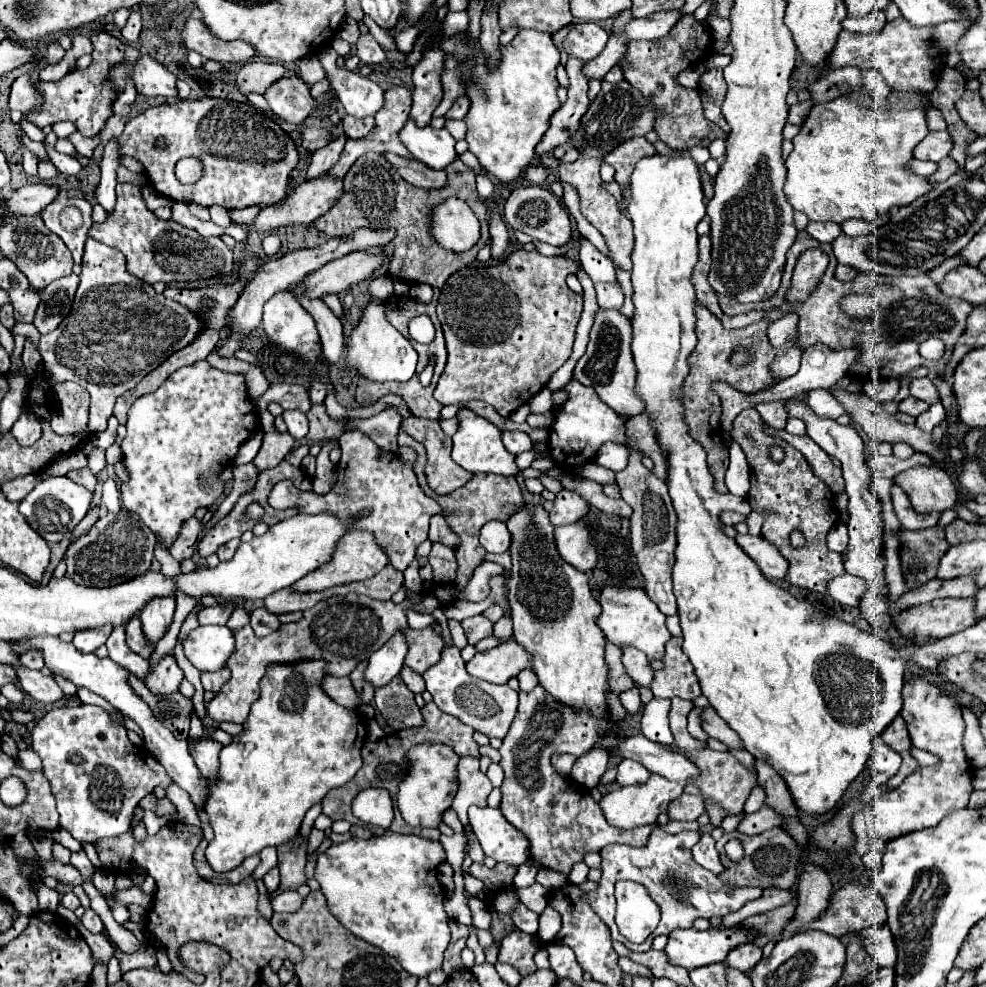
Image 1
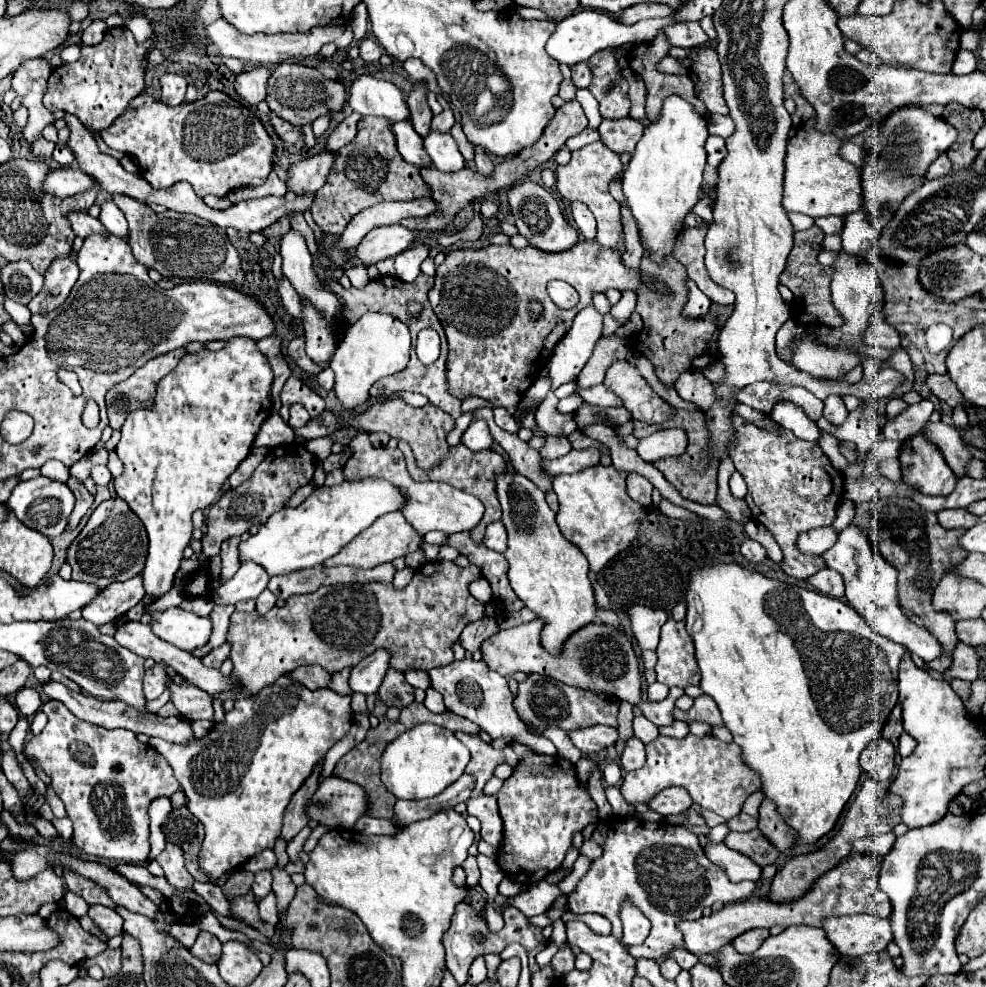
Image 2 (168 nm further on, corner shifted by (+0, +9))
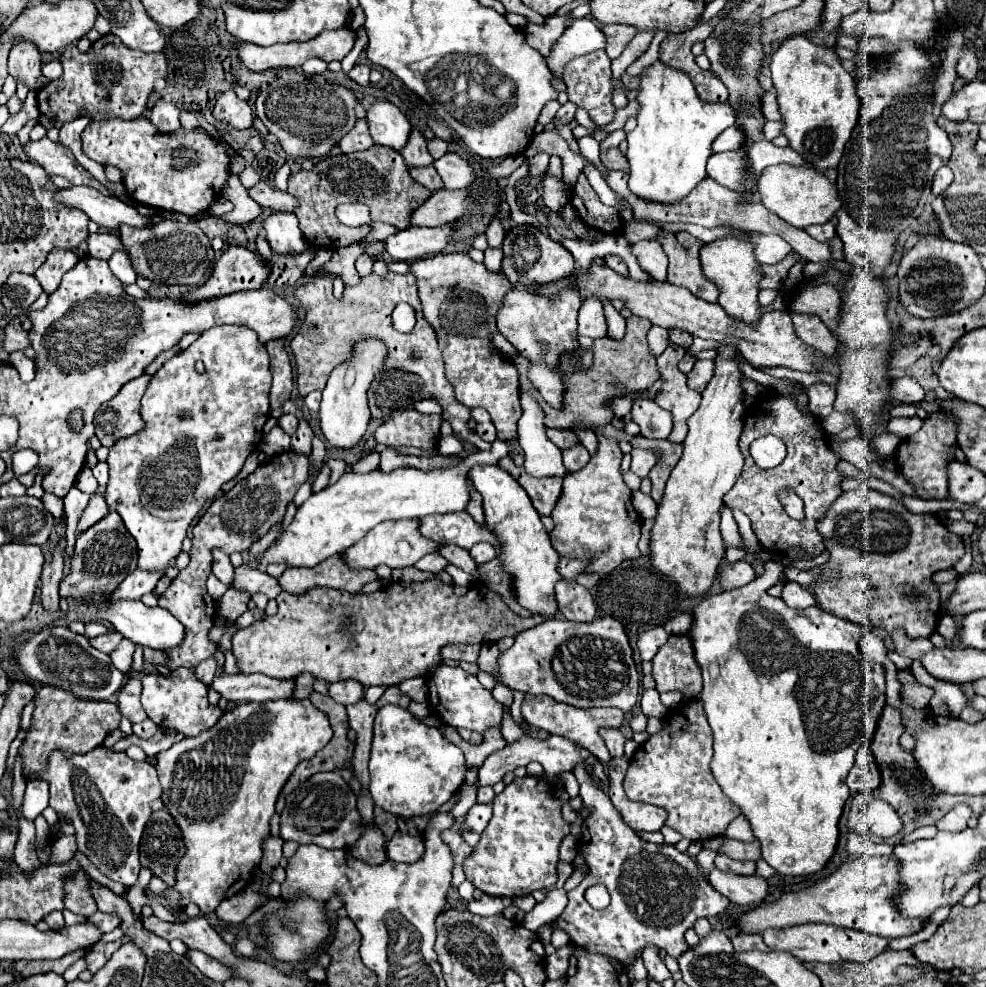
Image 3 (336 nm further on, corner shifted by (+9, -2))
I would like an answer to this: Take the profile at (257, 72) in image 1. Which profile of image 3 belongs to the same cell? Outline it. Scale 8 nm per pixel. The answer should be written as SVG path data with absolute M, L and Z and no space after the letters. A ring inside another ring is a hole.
M228 90L224 92L214 110L212 110L214 118L226 126L232 126L232 128L238 128L238 130L246 130L252 126L252 108L248 102L240 100L234 90Z

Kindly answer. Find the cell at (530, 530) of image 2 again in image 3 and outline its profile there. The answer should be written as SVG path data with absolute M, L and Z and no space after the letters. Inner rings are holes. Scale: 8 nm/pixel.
M474 466L470 470L470 480L480 492L484 502L484 516L488 528L500 536L498 558L508 574L512 574L514 594L520 606L528 608L540 616L554 616L554 582L558 574L558 552L550 544L550 536L542 526L538 512L534 510L526 490L500 466Z

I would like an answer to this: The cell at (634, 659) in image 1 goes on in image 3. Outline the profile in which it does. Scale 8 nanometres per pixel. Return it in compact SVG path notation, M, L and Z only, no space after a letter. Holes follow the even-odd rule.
M558 580L556 586L558 614L572 622L592 622L596 618L596 606L592 594L576 580Z

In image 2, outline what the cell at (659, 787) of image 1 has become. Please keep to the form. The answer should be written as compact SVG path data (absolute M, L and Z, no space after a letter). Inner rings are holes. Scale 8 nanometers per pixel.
M659 735L645 745L647 763L631 773L625 773L619 789L629 805L649 803L659 791L671 785L681 785L689 791L693 803L711 809L723 819L735 817L749 793L761 789L761 777L743 761L737 743L723 743L717 737L667 737Z

